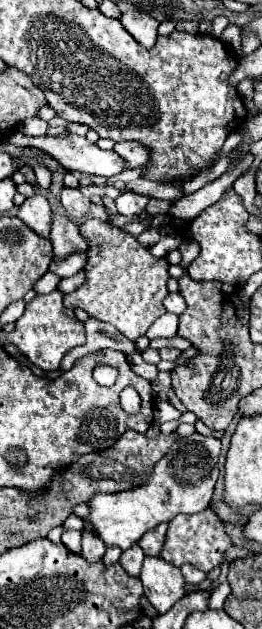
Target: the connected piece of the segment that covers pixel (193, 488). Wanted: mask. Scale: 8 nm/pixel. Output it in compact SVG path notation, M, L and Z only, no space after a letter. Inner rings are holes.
M199 432L177 438L171 450L151 466L147 480L127 492L95 494L91 498L91 516L85 520L85 528L95 530L105 544L131 548L141 536L161 522L171 522L177 514L195 514L209 506L213 486L217 480L217 460L221 454L221 440L215 436L203 436Z

